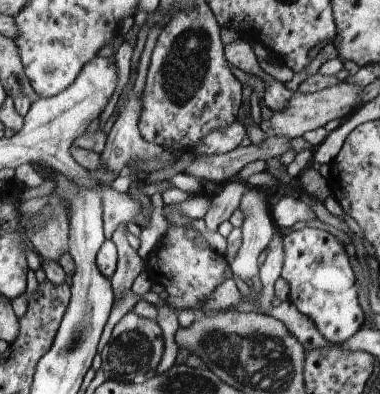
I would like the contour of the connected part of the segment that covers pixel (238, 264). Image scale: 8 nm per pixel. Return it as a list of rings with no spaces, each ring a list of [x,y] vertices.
[[[247,189],[239,208],[245,215],[241,227],[241,246],[229,267],[234,276],[247,281],[259,274],[258,257],[269,246],[276,227],[270,206],[262,193]]]

